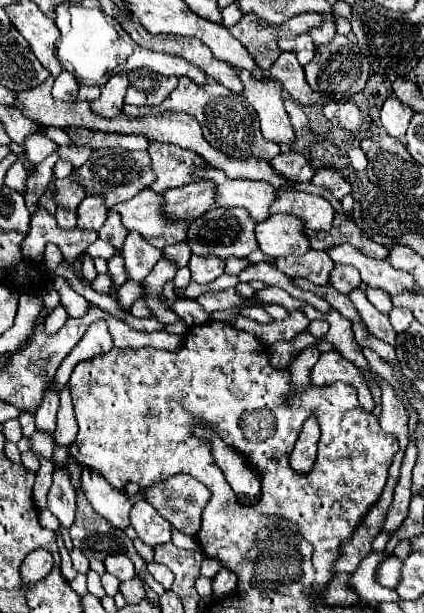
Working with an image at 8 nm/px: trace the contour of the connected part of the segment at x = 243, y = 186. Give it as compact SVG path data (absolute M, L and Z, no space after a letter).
M205 164L193 166L193 178L215 184L215 204L223 208L245 208L255 222L263 222L269 216L271 198L275 198L275 188L267 182L255 180L231 180L221 170Z

